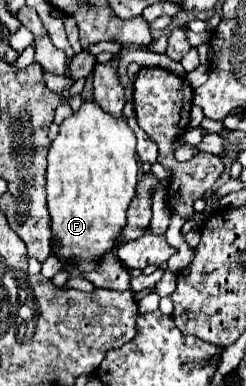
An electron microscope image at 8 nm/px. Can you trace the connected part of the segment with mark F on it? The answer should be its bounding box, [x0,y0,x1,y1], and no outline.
[47,99,139,271]

